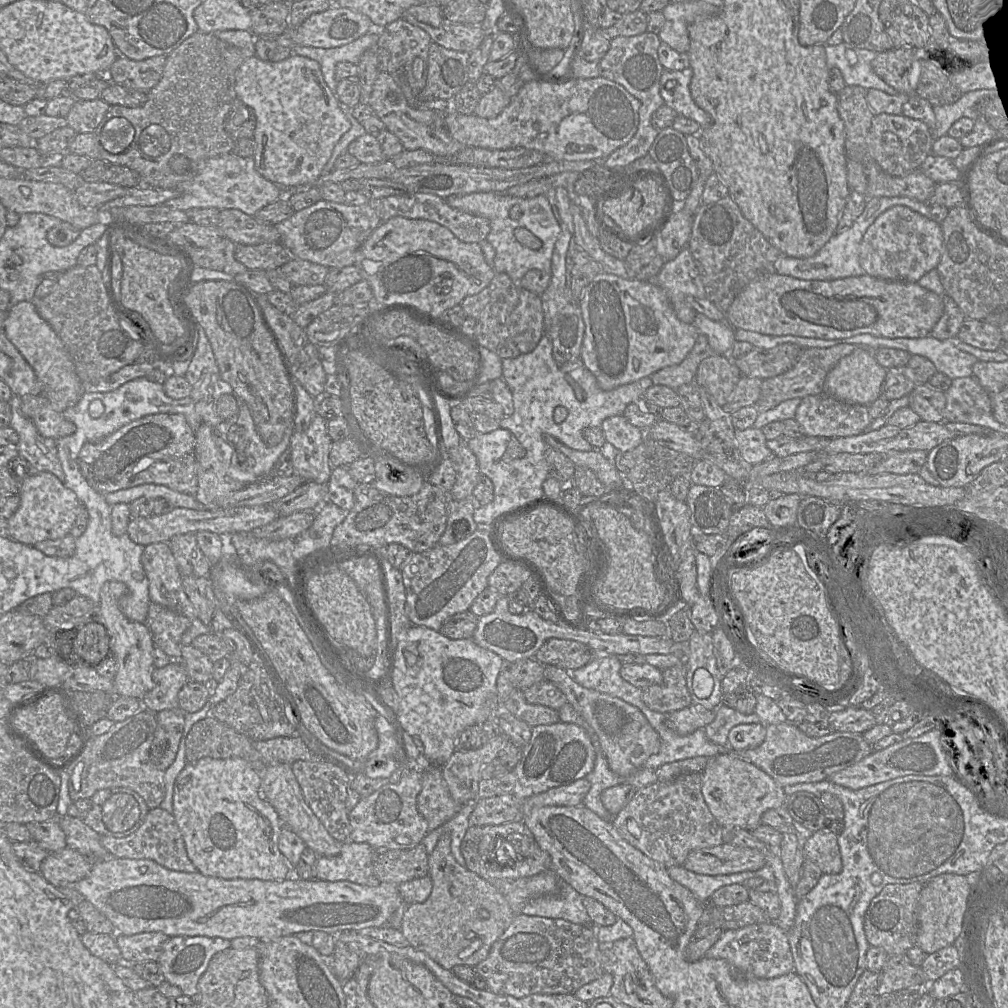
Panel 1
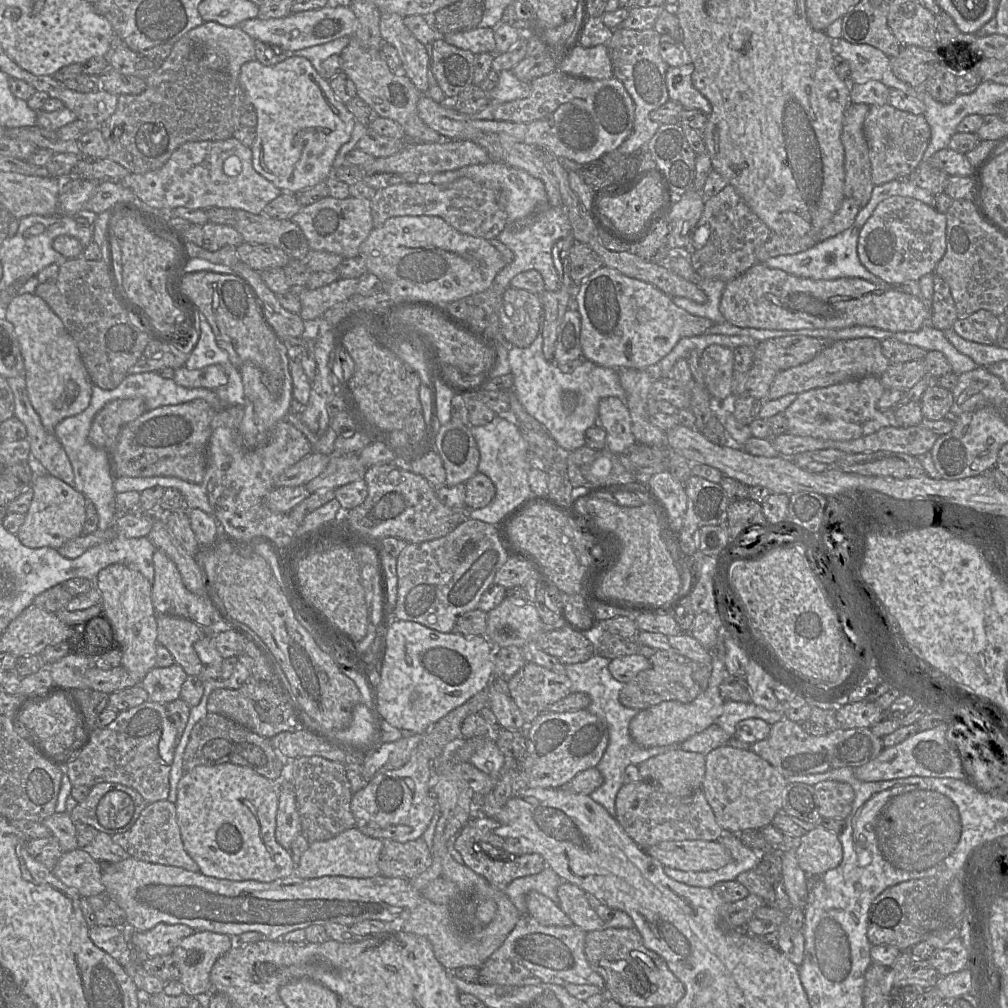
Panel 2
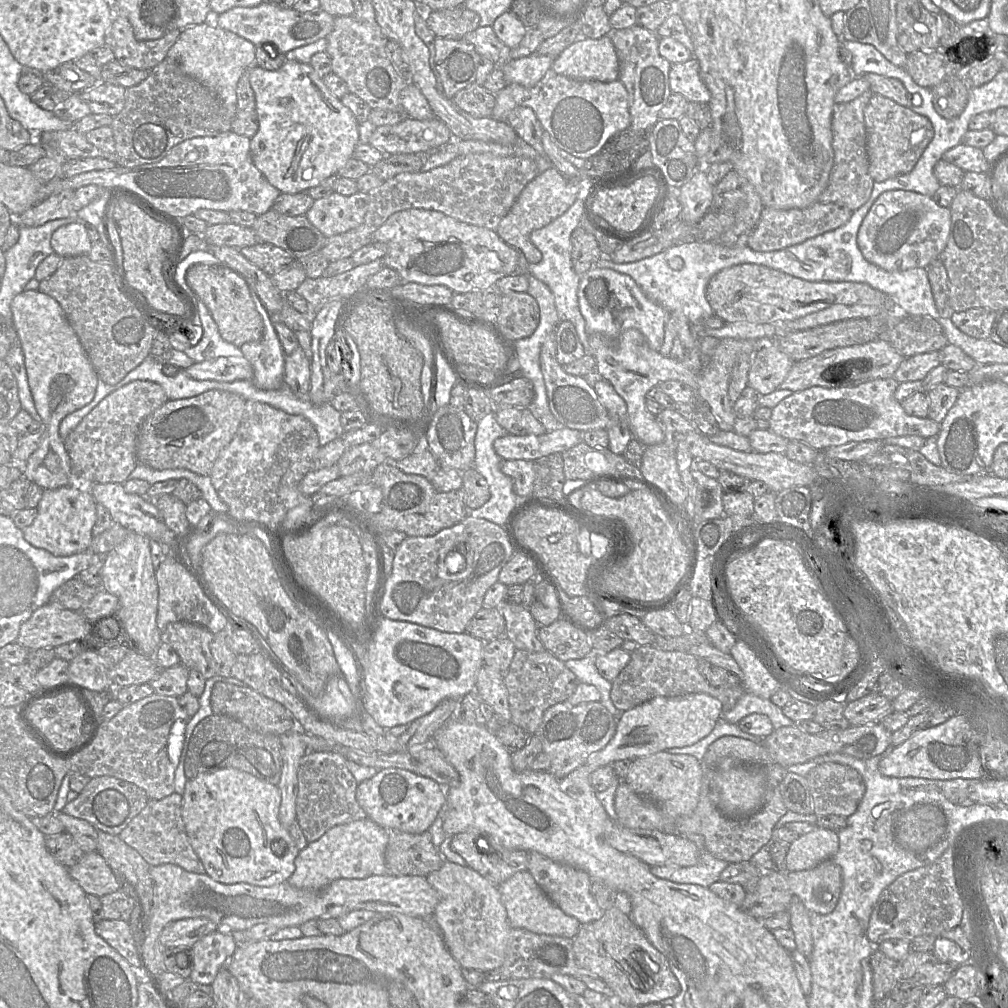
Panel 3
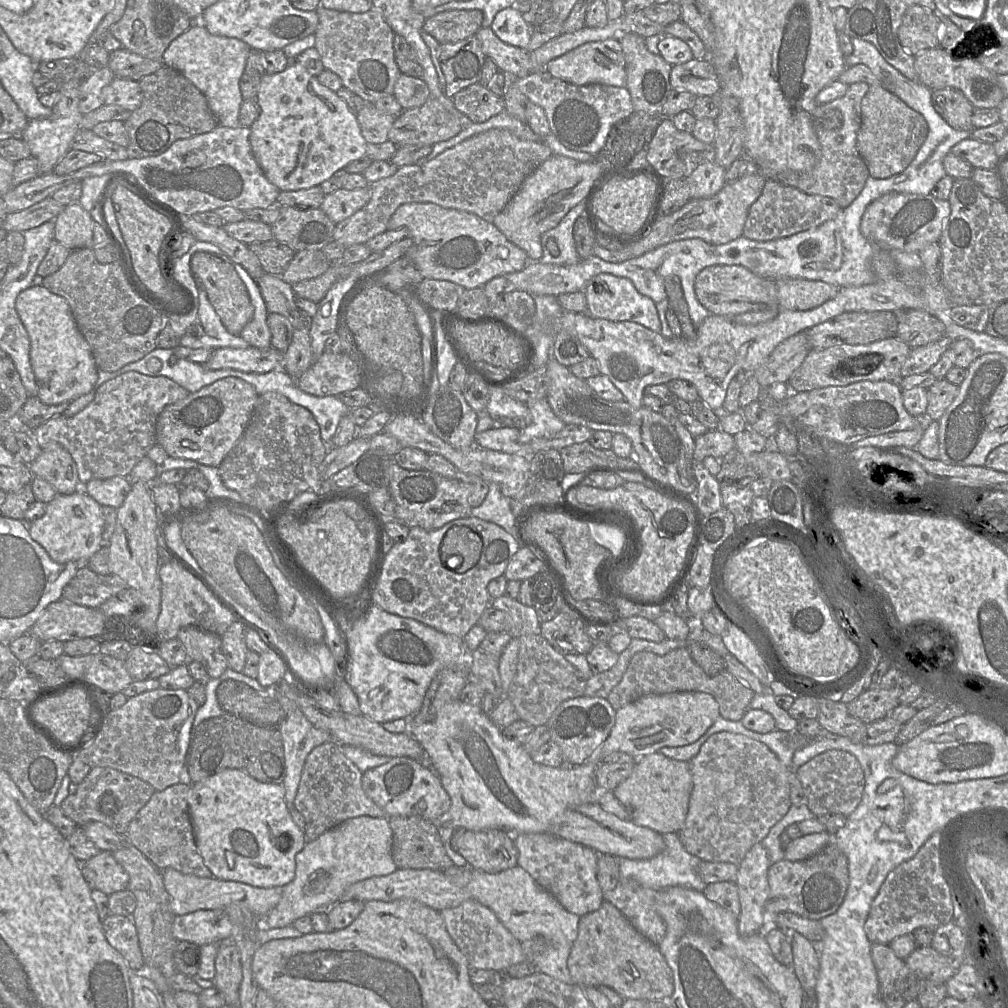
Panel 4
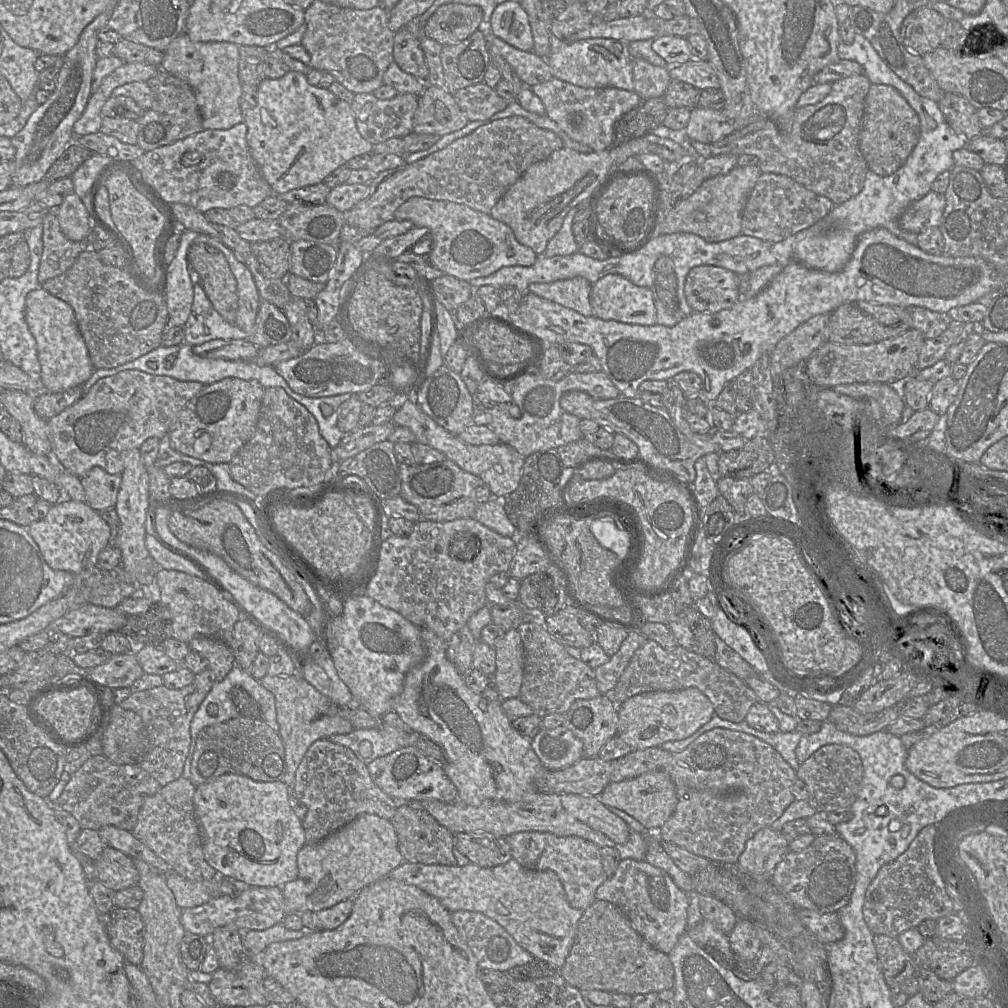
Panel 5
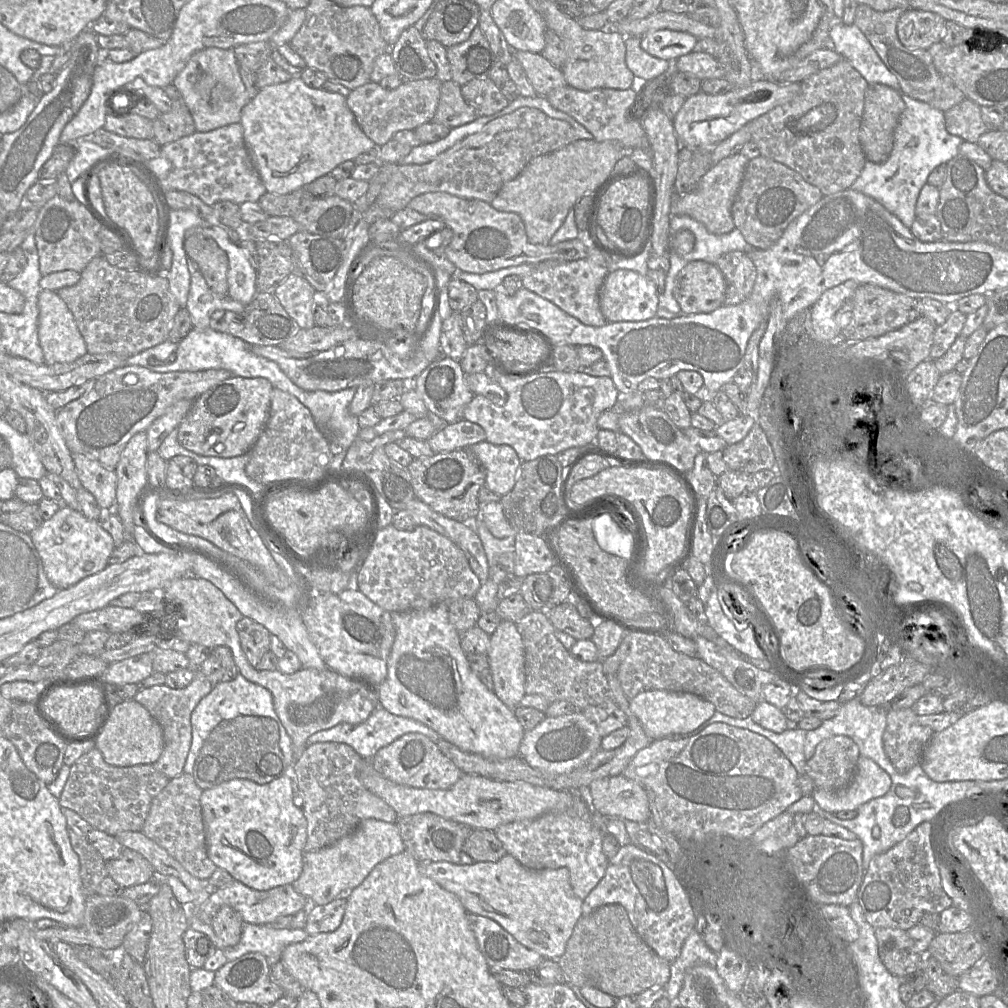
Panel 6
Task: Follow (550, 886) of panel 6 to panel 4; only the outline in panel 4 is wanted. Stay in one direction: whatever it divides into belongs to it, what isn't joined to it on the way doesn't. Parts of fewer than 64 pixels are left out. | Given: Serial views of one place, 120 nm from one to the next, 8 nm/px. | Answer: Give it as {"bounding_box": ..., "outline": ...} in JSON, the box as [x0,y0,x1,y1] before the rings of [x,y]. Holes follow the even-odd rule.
{"bounding_box":[338,865,580,984],"outline":[[[519,865],[490,874],[473,867],[463,867],[465,870],[455,875],[446,875],[444,871],[432,869],[397,869],[385,876],[367,878],[349,885],[338,902],[359,900],[363,902],[379,900],[391,902],[398,899],[412,899],[419,901],[437,911],[454,908],[468,899],[474,899],[491,909],[505,928],[521,943],[536,936],[543,937],[549,944],[548,948],[536,956],[532,962],[536,972],[549,975],[566,984],[574,984],[567,967],[567,960],[574,941],[578,935],[578,922],[580,916],[568,912],[559,901],[547,890],[542,888],[533,877]]]}

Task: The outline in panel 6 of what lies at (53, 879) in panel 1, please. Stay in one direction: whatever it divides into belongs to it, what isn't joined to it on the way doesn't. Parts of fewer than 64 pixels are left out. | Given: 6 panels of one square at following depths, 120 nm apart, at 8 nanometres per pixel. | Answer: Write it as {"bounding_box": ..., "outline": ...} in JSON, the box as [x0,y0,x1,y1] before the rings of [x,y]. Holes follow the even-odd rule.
{"bounding_box":[106,848,154,888],"outline":[[[125,848],[119,858],[106,861],[107,876],[124,888],[135,886],[154,879],[153,866],[138,852]]]}

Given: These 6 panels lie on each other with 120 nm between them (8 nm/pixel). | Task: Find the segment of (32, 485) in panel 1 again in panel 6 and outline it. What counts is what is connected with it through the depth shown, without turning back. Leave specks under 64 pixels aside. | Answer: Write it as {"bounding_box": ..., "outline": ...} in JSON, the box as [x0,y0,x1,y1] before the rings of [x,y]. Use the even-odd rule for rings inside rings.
{"bounding_box":[30,505,114,589],"outline":[[[66,505],[30,534],[41,558],[45,574],[57,589],[68,588],[80,580],[102,571],[114,550],[113,538],[97,520],[88,519],[81,511]]]}

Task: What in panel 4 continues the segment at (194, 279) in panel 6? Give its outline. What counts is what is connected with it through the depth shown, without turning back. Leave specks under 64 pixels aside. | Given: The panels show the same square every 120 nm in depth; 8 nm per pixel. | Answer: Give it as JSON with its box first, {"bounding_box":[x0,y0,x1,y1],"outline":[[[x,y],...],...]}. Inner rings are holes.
{"bounding_box":[180,283,249,350],"outline":[[[198,283],[198,323],[203,329],[201,336],[186,333],[180,338],[180,345],[191,349],[216,350],[218,348],[249,347],[248,343],[240,336],[227,331],[219,316],[210,304],[203,286]]]}

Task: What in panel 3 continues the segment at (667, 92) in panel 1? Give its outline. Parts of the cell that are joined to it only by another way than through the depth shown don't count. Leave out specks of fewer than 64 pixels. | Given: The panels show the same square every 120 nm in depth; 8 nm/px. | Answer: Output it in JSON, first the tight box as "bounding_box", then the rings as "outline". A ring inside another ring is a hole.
{"bounding_box":[669,56,711,102],"outline":[[[694,56],[684,63],[671,64],[669,84],[672,93],[683,95],[689,102],[710,102],[711,93],[701,80],[699,61]]]}

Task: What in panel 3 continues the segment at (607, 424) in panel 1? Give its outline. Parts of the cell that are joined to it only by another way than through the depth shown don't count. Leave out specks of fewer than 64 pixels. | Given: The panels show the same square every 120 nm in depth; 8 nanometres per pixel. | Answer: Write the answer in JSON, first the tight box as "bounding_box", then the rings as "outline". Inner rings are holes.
{"bounding_box":[594,379,633,455],"outline":[[[604,379],[594,383],[594,390],[610,418],[606,427],[609,436],[608,449],[617,455],[623,455],[627,445],[633,439],[626,402]]]}

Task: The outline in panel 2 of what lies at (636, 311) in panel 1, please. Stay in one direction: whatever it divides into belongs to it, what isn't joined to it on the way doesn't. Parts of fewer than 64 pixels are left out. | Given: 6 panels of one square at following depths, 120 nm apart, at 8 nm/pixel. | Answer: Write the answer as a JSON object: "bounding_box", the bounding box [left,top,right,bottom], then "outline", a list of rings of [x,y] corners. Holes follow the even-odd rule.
{"bounding_box":[575,266,715,369],"outline":[[[607,266],[594,271],[575,288],[575,299],[581,316],[580,344],[583,356],[599,366],[612,369],[646,369],[654,366],[671,352],[680,339],[703,335],[715,325],[708,318],[692,315],[678,307],[672,297],[653,284],[628,277]]]}

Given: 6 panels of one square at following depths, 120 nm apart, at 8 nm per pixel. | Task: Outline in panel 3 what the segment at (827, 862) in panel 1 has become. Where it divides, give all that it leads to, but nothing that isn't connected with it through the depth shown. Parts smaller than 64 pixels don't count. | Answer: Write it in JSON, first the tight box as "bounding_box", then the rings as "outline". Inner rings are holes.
{"bounding_box":[786,827,839,871],"outline":[[[816,827],[789,844],[786,855],[787,871],[809,870],[833,858],[839,849],[838,833]]]}

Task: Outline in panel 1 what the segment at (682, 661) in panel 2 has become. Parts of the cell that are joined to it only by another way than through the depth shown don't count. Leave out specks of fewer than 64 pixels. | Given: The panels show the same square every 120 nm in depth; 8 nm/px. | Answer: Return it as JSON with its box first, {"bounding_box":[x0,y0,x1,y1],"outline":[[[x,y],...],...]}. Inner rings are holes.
{"bounding_box":[642,662,692,713],"outline":[[[686,662],[662,671],[662,682],[642,690],[642,700],[648,708],[670,713],[692,704],[686,684]]]}

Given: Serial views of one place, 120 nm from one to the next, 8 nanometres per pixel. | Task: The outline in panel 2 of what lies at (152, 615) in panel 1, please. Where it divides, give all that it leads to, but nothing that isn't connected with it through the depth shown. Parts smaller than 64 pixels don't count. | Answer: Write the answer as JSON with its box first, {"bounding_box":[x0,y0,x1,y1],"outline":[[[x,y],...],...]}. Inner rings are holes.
{"bounding_box":[157,614,205,676],"outline":[[[157,614],[157,641],[172,654],[175,663],[179,664],[187,675],[198,676],[202,663],[194,644],[205,634],[205,629],[190,619],[168,614]]]}

